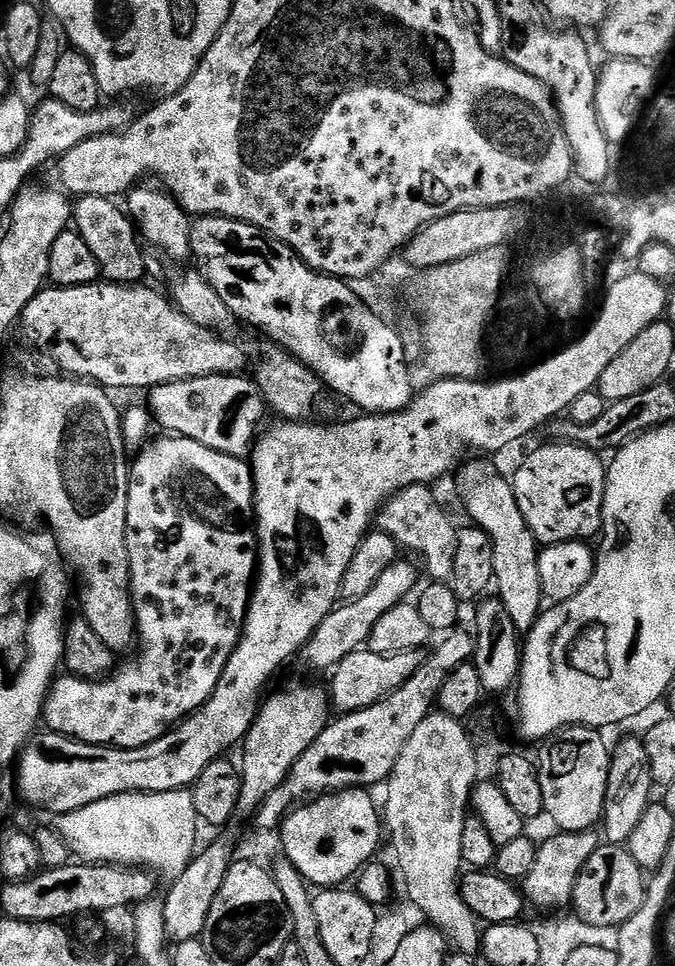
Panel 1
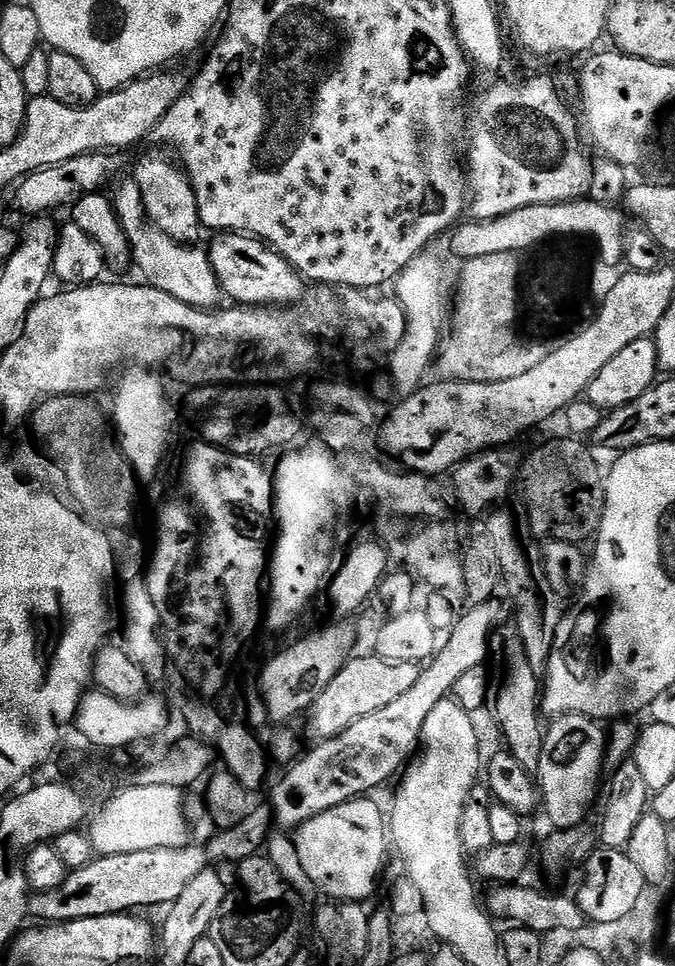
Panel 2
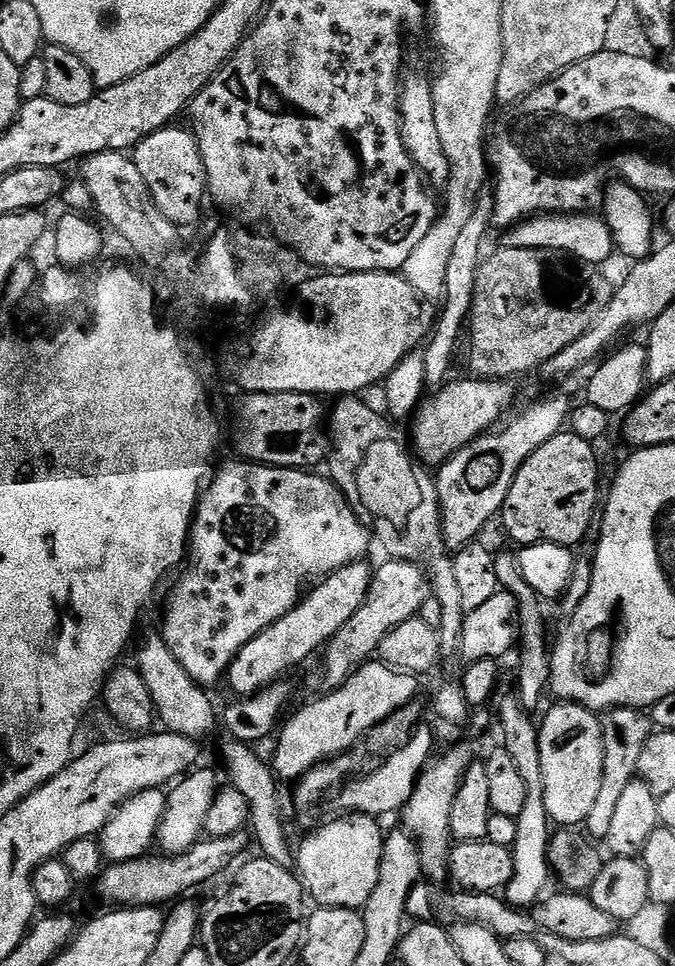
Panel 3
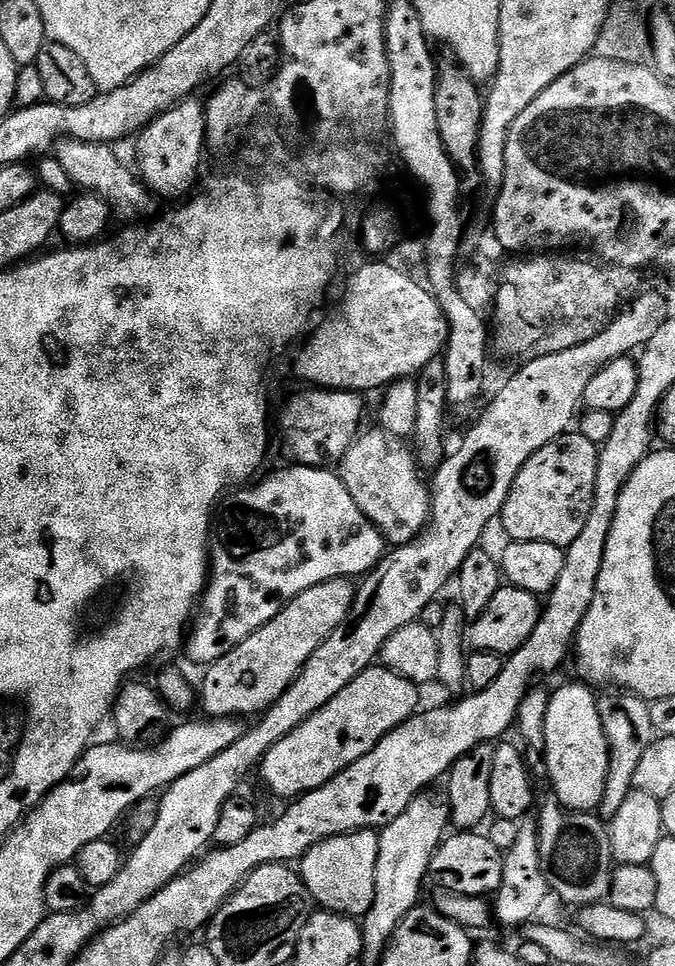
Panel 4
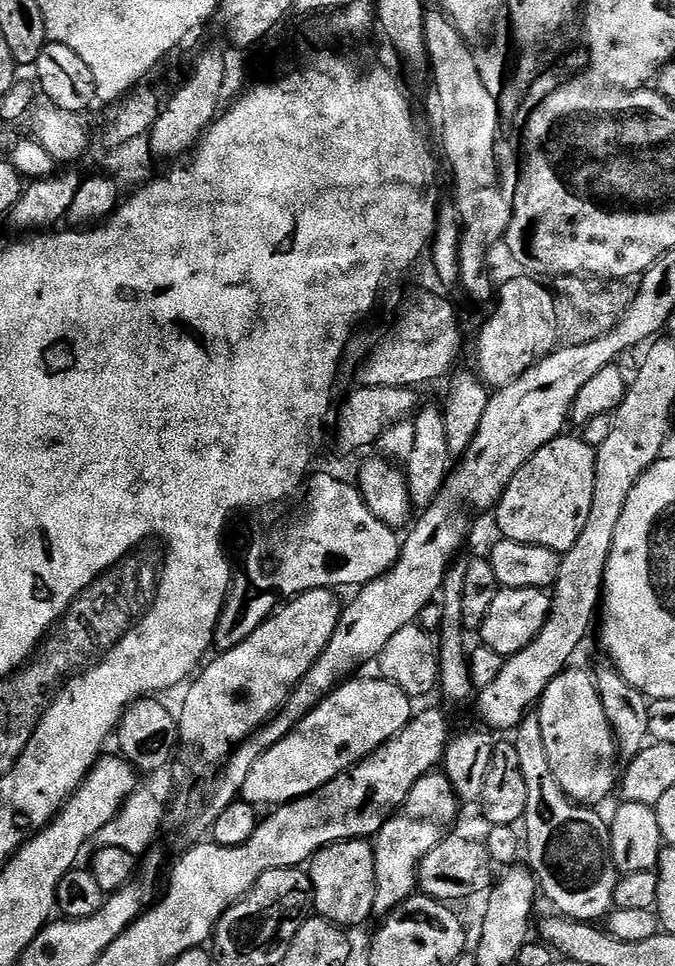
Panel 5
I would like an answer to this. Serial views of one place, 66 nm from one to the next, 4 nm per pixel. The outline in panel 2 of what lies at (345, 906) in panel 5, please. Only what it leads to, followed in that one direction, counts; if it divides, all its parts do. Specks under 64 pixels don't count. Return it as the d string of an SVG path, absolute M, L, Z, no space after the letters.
M361 798L342 802L342 806L334 806L314 818L310 818L305 824L295 829L294 841L296 844L298 859L302 869L308 875L307 883L318 891L325 892L325 897L336 902L368 902L372 891L376 888L376 879L384 868L384 851L389 851L390 836L386 831L386 812L372 801L372 798Z

